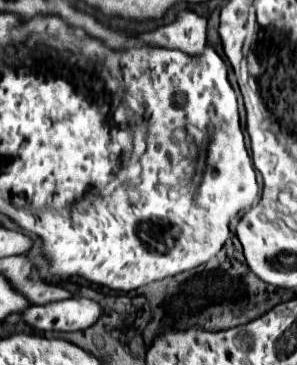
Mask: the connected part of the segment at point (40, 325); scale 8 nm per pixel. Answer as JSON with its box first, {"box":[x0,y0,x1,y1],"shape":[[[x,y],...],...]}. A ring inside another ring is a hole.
{"box":[22,297,100,331],"shape":[[[70,297],[48,305],[26,307],[22,317],[40,331],[80,331],[98,321],[100,305],[86,297]]]}

